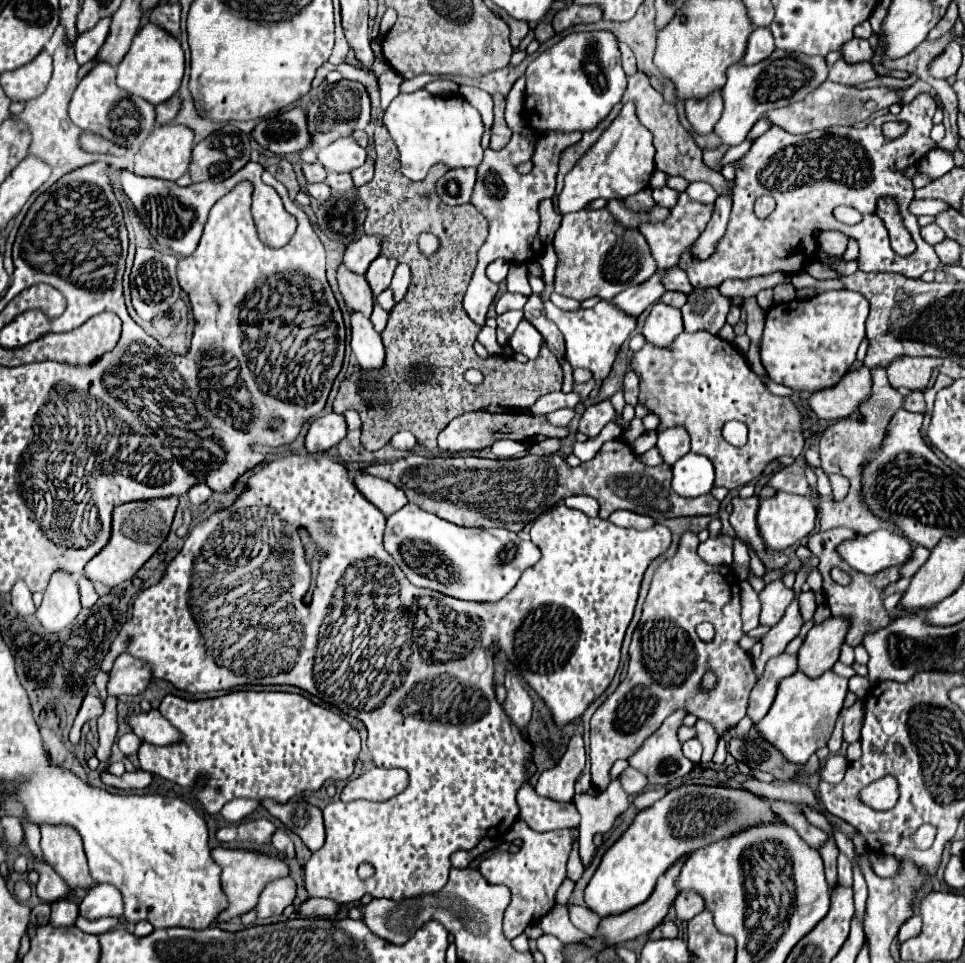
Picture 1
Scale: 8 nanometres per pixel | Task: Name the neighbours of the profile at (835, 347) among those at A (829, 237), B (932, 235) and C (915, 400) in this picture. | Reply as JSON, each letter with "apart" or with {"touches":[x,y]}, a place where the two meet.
{"A":"apart","B":"apart","C":"apart"}

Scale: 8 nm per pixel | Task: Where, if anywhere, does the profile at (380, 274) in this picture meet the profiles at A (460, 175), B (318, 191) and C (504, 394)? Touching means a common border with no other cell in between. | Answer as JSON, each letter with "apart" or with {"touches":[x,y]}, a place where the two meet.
{"A":"apart","B":"apart","C":{"touches":[389,257]}}

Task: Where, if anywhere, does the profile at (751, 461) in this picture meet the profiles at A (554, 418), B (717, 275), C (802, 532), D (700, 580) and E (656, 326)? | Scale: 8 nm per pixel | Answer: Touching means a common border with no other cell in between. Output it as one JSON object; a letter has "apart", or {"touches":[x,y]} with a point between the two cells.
{"A":"apart","B":"apart","C":"apart","D":"apart","E":{"touches":[664,346]}}

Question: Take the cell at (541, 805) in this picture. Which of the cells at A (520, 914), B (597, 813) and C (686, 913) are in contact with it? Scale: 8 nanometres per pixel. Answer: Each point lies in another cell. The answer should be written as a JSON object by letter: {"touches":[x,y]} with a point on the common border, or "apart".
{"A":{"touches":[550,830]},"B":{"touches":[578,812]},"C":"apart"}

